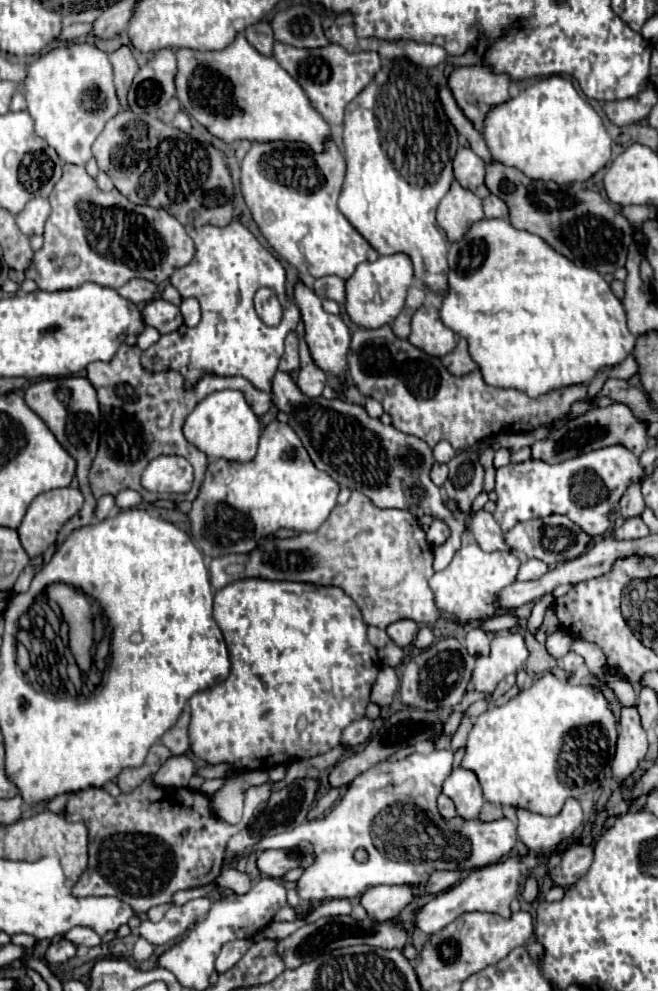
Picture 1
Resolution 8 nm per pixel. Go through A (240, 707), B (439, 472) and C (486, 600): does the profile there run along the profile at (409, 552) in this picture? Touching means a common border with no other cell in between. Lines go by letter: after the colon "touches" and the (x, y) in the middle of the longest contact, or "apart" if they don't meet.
A: touches (346, 594)
B: apart
C: touches (434, 596)

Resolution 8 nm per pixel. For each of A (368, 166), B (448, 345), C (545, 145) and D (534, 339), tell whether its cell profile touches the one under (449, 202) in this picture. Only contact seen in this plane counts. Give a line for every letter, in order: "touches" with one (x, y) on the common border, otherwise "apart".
A: touches (436, 211)
B: apart
C: apart
D: touches (467, 230)

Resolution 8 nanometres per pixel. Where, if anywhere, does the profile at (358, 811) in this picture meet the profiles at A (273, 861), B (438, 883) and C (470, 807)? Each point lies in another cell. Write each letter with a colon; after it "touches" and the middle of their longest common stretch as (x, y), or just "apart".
A: touches (275, 849)
B: touches (443, 869)
C: touches (444, 779)

